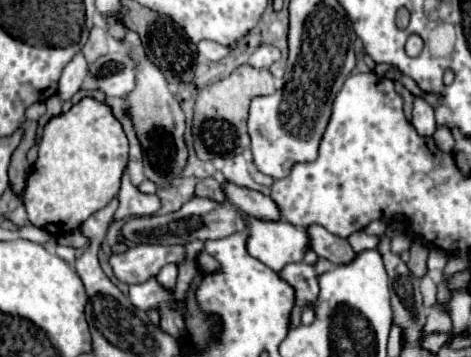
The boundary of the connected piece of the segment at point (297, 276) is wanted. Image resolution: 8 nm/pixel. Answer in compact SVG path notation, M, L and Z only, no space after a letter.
M318 257L318 261L314 265L308 265L304 261L288 263L288 267L284 267L284 271L278 273L280 279L284 279L296 291L294 307L292 307L292 313L290 313L290 327L298 327L302 311L306 307L316 305L316 295L320 293L318 277L322 273L330 271L330 269L332 269L332 263L328 263L328 259Z

